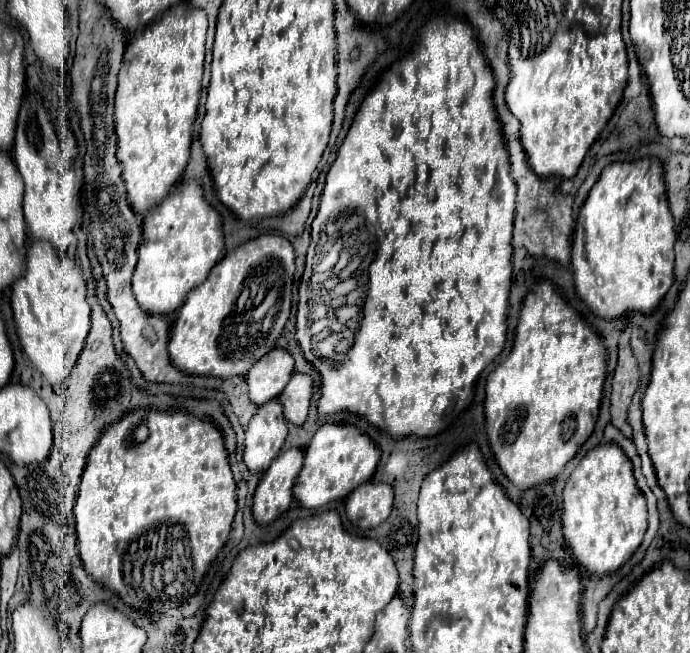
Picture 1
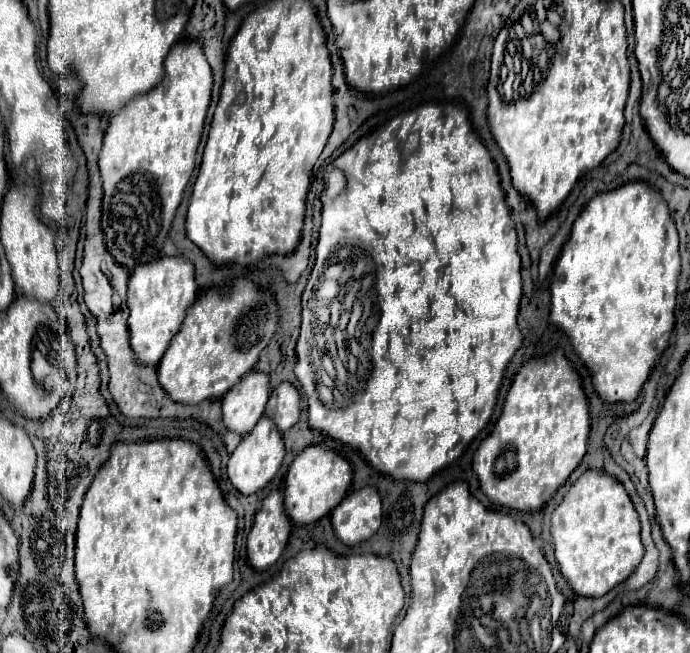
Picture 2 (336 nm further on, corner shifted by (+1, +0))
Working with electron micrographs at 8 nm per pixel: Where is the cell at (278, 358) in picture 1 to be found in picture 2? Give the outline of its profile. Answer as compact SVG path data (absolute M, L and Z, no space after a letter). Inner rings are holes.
M252 370L222 398L224 424L240 434L248 434L262 418L270 398L270 378Z

